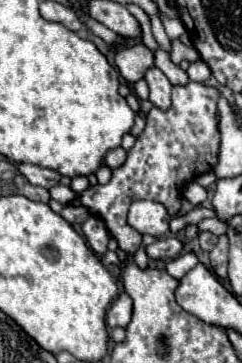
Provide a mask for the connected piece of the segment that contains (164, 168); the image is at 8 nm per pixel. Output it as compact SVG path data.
M193 83L185 87L173 87L173 103L167 111L151 109L147 115L147 127L137 137L127 159L121 167L113 169L111 181L105 185L93 185L85 189L75 205L85 205L97 217L101 217L109 233L119 241L119 249L135 253L141 245L141 233L127 225L127 209L135 199L155 199L175 215L181 209L181 187L195 179L199 173L207 173L217 163L219 129L217 129L217 99L219 91Z

